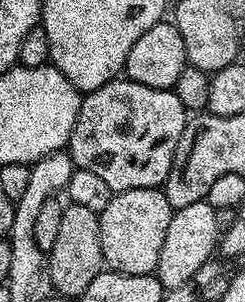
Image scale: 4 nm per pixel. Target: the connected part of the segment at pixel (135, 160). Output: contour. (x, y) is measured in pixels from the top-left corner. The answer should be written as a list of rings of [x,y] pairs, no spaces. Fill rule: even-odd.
[[[126,77],[110,79],[101,85],[101,89],[88,91],[79,100],[77,121],[73,125],[69,144],[71,161],[78,169],[98,173],[105,185],[109,185],[115,193],[146,187],[162,188],[163,182],[169,177],[173,153],[177,149],[177,141],[181,141],[188,118],[189,113],[174,90],[149,89],[149,85],[137,85]]]

